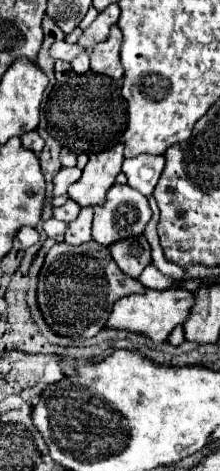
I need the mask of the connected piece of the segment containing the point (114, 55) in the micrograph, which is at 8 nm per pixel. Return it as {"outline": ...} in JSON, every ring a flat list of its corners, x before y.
{"outline":[[112,25,108,39,100,41,90,51,90,69,94,73,120,79,124,75,124,69,120,63,120,45,122,45,122,31,118,29,118,25]]}

